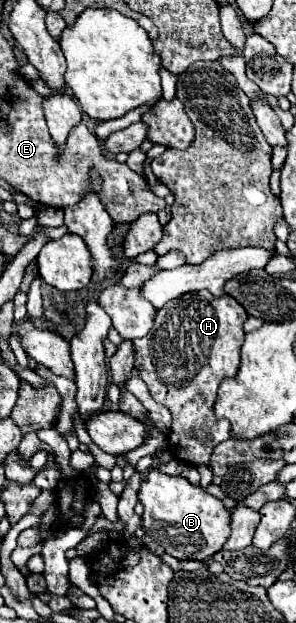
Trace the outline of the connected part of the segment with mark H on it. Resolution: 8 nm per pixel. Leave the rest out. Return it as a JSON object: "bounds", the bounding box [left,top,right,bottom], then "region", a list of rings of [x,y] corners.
{"bounds":[133,291,247,467],"region":[[[197,291],[197,293],[185,293],[173,301],[169,301],[165,307],[159,309],[159,315],[155,319],[153,329],[133,341],[135,349],[135,367],[139,369],[139,377],[145,381],[149,387],[151,397],[165,405],[171,411],[173,425],[171,425],[171,439],[175,445],[179,445],[179,451],[173,451],[179,461],[189,463],[189,465],[207,465],[209,467],[209,457],[213,449],[225,441],[231,439],[231,424],[227,419],[217,419],[215,417],[215,395],[223,379],[235,377],[239,363],[241,363],[241,345],[243,345],[243,323],[247,319],[245,309],[229,297],[213,297],[209,291]]]}

